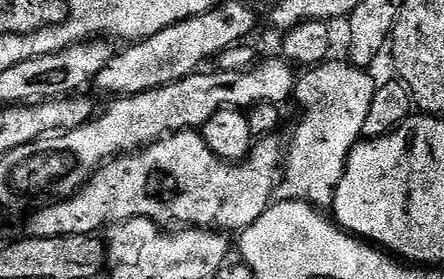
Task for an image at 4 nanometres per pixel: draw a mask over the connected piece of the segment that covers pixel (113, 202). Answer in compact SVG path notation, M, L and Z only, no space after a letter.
M183 129L180 133L170 133L145 149L112 158L74 196L35 210L27 218L27 232L33 237L95 234L100 231L96 229L107 230L121 221L133 221L139 217L155 221L161 227L195 227L213 231L249 229L268 210L268 206L273 204L278 189L278 178L282 173L286 152L282 143L280 146L278 138L276 135L259 138L244 160L233 163L220 160L218 155L214 155L214 151L210 151L203 132Z

